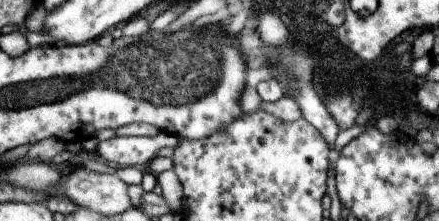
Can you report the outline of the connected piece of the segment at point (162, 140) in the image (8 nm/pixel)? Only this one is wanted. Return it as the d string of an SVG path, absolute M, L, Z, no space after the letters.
M160 131L154 137L117 136L101 141L96 147L96 153L108 163L120 166L135 166L146 169L156 152L166 148L175 148L182 139Z

